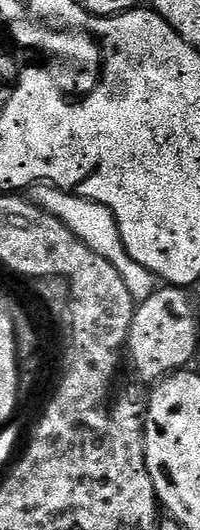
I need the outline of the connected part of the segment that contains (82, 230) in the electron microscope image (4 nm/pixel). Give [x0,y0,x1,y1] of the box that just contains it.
[27,183,155,302]

